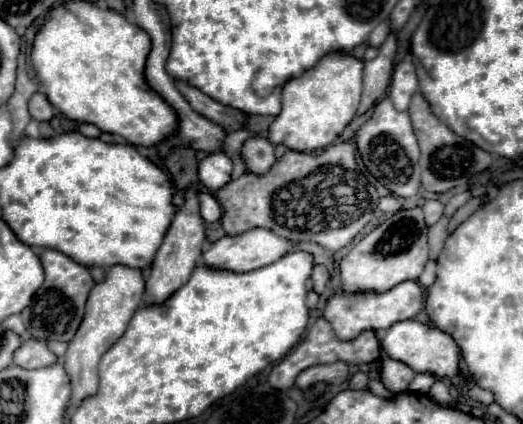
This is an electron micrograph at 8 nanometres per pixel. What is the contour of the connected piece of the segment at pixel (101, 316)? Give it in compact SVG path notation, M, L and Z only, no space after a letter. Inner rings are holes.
M112 266L106 274L106 280L92 288L90 298L86 302L86 316L74 340L68 344L68 350L64 356L64 368L70 376L70 386L72 386L70 402L74 406L80 404L84 398L90 398L96 394L100 356L108 350L108 344L114 344L126 332L134 312L142 306L142 296L144 296L142 272L128 266Z

